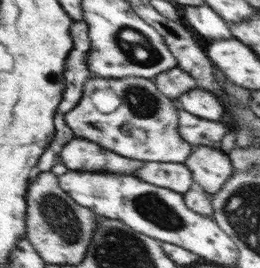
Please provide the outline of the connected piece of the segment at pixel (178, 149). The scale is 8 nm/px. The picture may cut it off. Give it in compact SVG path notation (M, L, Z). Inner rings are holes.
M91 76L85 82L77 106L64 116L64 121L77 138L95 140L95 144L115 154L147 162L183 162L191 154L193 146L187 144L177 132L177 110L173 102L165 98L155 86L151 79L139 77L107 80ZM97 94L107 96L109 102L111 98L113 102L117 98L119 106L115 106L111 112L107 112L107 108L97 108L95 104Z

